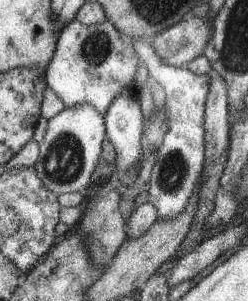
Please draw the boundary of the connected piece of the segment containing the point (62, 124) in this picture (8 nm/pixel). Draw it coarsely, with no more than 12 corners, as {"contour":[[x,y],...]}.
{"contour":[[88,103],[48,120],[33,166],[57,195],[85,192],[105,137]]}

